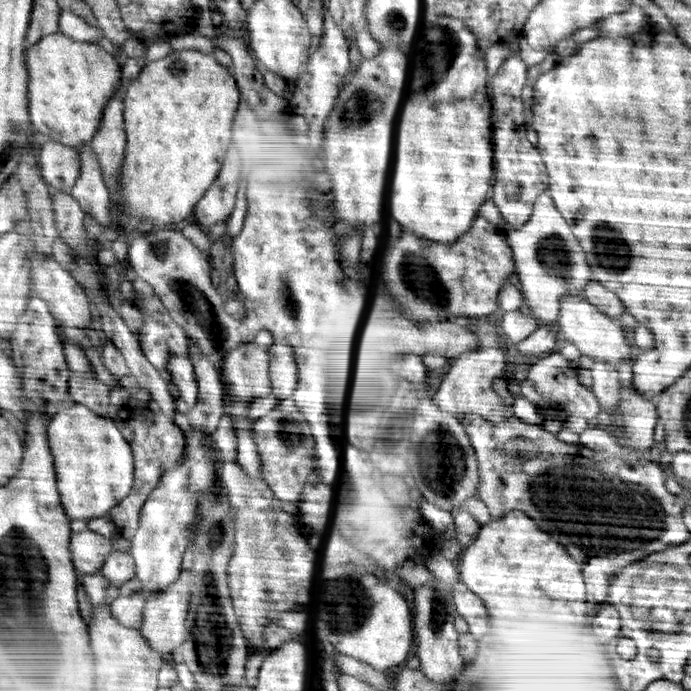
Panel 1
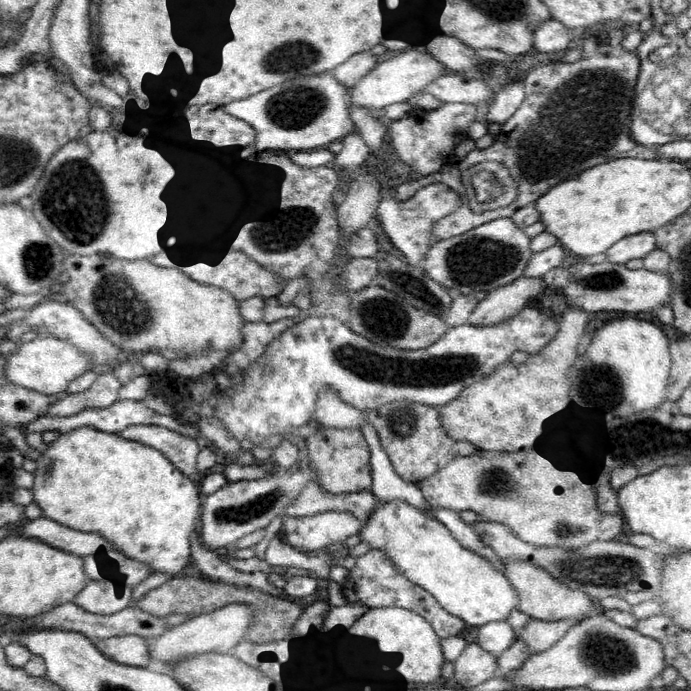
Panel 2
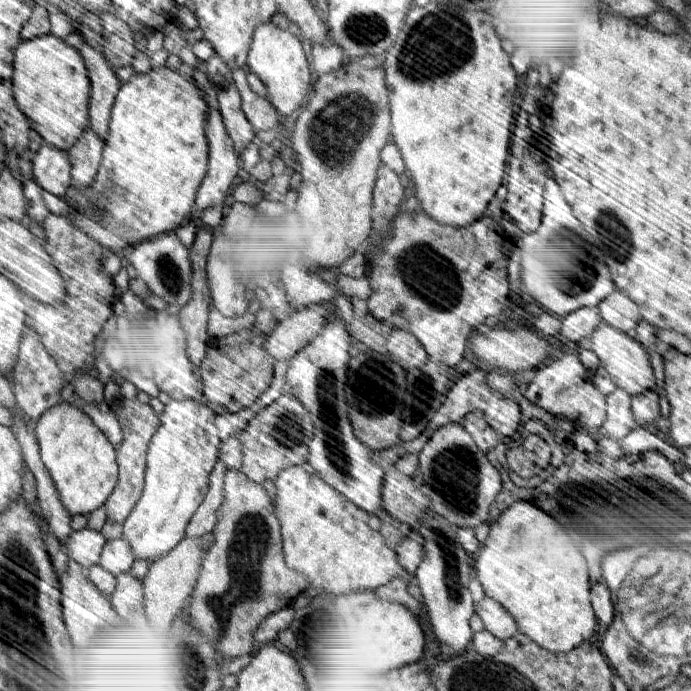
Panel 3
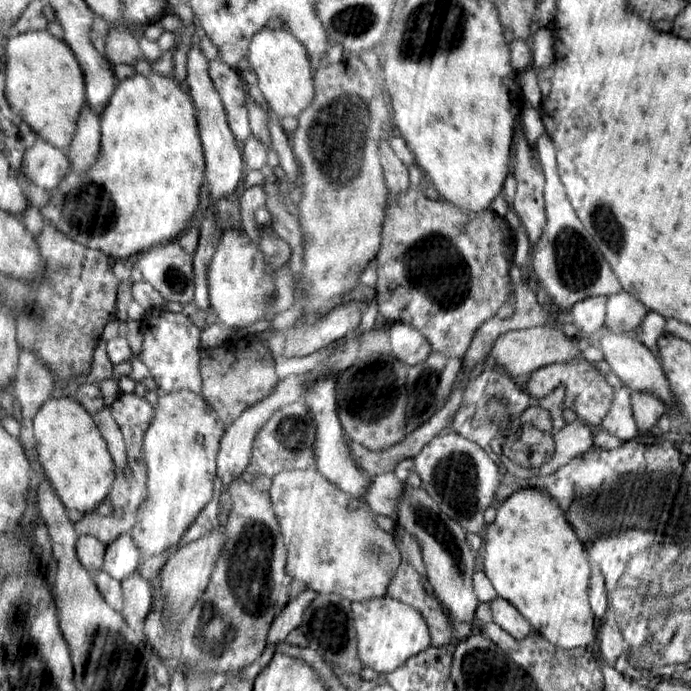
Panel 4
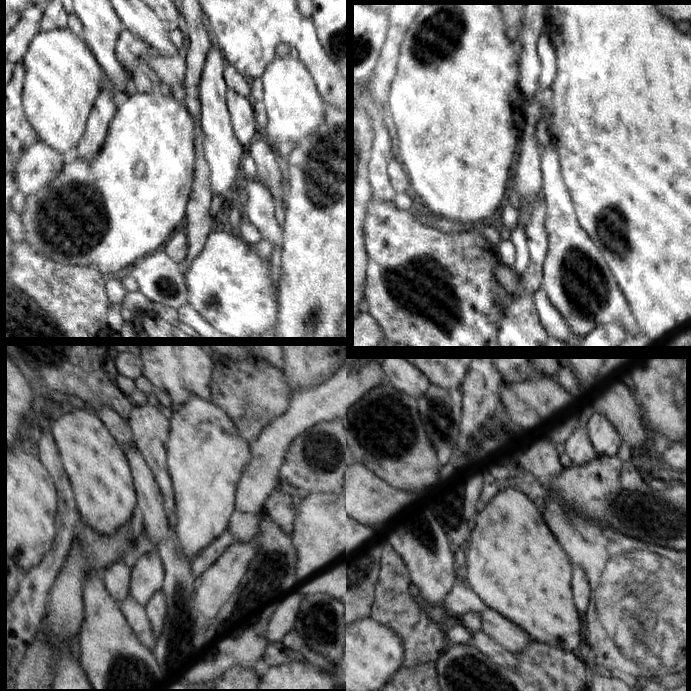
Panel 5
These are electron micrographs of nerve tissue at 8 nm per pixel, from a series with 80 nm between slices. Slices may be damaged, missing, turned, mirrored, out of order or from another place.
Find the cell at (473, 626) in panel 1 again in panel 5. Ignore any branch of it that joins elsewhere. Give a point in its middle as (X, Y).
(507, 634)

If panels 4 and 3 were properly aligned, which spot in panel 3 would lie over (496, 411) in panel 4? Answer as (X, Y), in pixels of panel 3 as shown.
(499, 414)

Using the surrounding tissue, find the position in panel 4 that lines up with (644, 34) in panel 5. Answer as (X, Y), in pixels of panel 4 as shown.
(637, 33)

